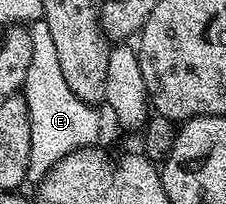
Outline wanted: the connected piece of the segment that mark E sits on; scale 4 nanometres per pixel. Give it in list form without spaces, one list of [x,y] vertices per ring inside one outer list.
[[[45,19],[34,20],[29,24],[29,31],[33,38],[33,58],[29,62],[29,75],[25,77],[22,95],[28,102],[29,120],[32,122],[32,149],[29,157],[28,177],[38,182],[46,176],[49,169],[57,166],[61,158],[70,152],[77,152],[81,148],[92,147],[99,136],[99,111],[93,104],[81,102],[73,90],[69,90],[69,82],[65,82],[65,74],[61,74],[61,62],[57,58],[57,46],[49,30],[49,22]]]

